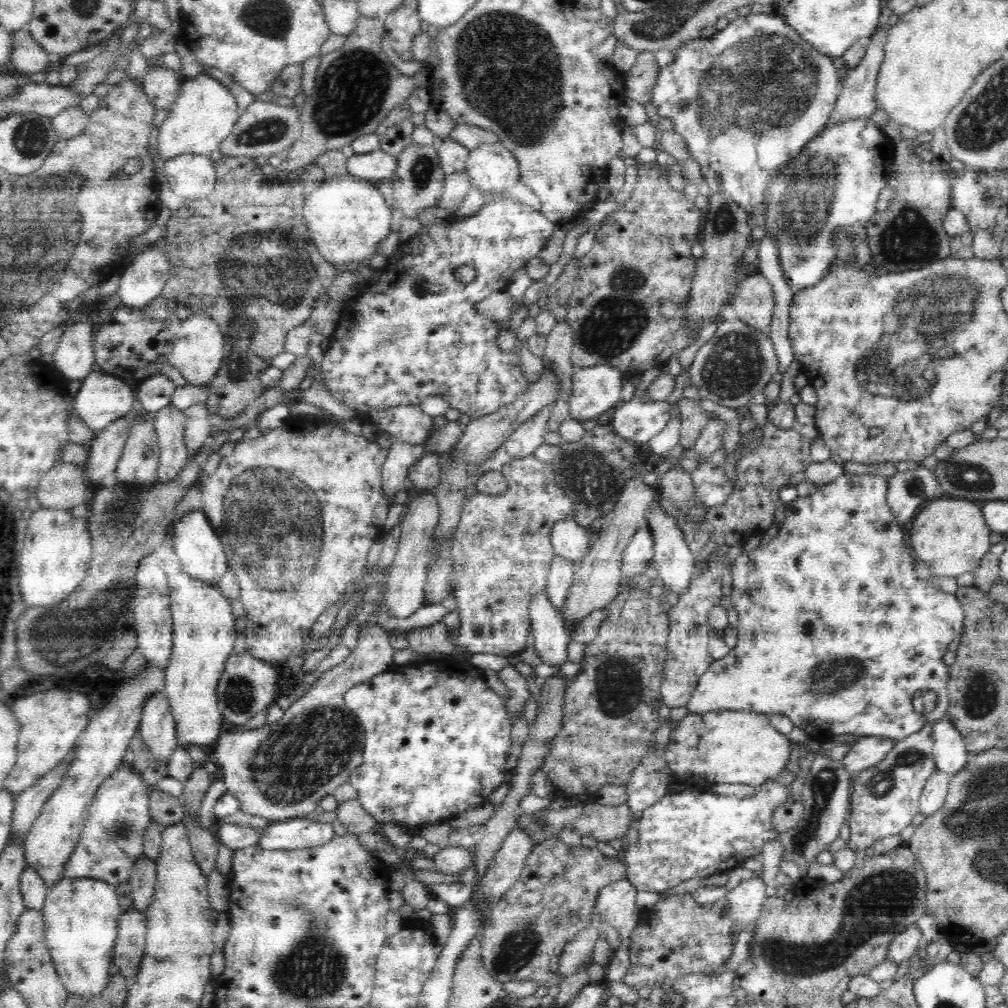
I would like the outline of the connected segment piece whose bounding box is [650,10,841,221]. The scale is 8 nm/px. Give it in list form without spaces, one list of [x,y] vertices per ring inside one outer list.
[[[775,11],[762,13],[751,13],[747,16],[738,17],[723,29],[717,31],[710,38],[702,38],[701,36],[686,41],[684,46],[680,45],[676,52],[676,62],[659,68],[656,82],[651,90],[651,102],[658,110],[660,118],[670,118],[674,124],[673,131],[677,132],[686,143],[690,156],[698,162],[703,176],[703,180],[708,183],[711,194],[723,192],[729,196],[742,210],[749,214],[749,218],[756,218],[759,221],[764,219],[766,214],[766,188],[770,184],[772,176],[788,164],[790,160],[794,160],[802,152],[802,148],[812,142],[812,138],[816,134],[820,134],[829,124],[830,114],[834,110],[837,98],[838,88],[840,88],[840,76],[838,76],[838,68],[834,66],[834,62],[827,55],[821,54],[819,50],[804,40],[796,30],[794,30],[786,21],[784,16],[780,17]]]

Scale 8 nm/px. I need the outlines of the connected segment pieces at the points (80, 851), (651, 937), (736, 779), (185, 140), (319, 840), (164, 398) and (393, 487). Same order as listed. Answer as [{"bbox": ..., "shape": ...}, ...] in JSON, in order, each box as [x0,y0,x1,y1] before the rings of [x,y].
[{"bbox":[61,762,154,886],"shape":[[[125,762],[98,788],[88,808],[83,829],[61,878],[91,878],[117,886],[127,882],[134,862],[142,858],[145,830],[154,822],[150,814],[148,786]]]},{"bbox":[623,893,735,990],"shape":[[[680,893],[675,894],[669,897],[661,895],[658,902],[650,909],[647,913],[647,917],[644,918],[644,922],[639,922],[637,927],[632,931],[630,935],[630,944],[629,944],[629,959],[630,966],[627,970],[627,973],[623,977],[624,984],[630,986],[634,990],[640,990],[640,988],[646,987],[660,987],[668,988],[672,986],[673,982],[680,977],[681,975],[686,974],[705,974],[710,975],[714,974],[714,970],[718,970],[732,954],[732,949],[734,948],[735,938],[734,938],[734,919],[729,916],[729,904],[728,901],[724,898],[717,900],[714,904],[710,905],[701,905],[694,900],[694,895],[692,893]]]},{"bbox":[665,710,791,788],"shape":[[[713,710],[702,714],[688,713],[672,730],[665,756],[673,778],[706,776],[714,782],[750,784],[755,788],[779,776],[789,763],[791,741],[770,725],[767,714],[745,710]]]},{"bbox":[157,74,241,160],"shape":[[[199,74],[181,84],[178,98],[158,129],[157,154],[170,160],[180,154],[216,156],[219,146],[230,136],[241,112],[228,87],[208,74]]]},{"bbox":[257,817,335,850],"shape":[[[296,817],[272,822],[265,828],[257,845],[266,850],[310,848],[324,844],[335,836],[330,823]]]},{"bbox":[137,372,177,414],"shape":[[[158,372],[142,382],[137,397],[144,410],[149,414],[155,414],[166,405],[171,404],[177,386],[165,374]]]},{"bbox":[382,439,425,504],"shape":[[[393,439],[394,444],[388,450],[382,469],[382,490],[385,500],[394,504],[396,494],[404,490],[402,482],[406,480],[410,467],[424,456],[425,444],[408,444]]]}]

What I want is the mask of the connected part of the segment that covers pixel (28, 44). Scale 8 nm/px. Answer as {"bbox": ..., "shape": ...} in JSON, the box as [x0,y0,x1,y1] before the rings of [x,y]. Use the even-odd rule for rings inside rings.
{"bbox":[10,28,53,74],"shape":[[[24,28],[13,33],[14,46],[10,54],[10,66],[24,74],[44,72],[53,59],[52,54],[47,53],[38,44],[38,41],[30,34],[29,29]]]}

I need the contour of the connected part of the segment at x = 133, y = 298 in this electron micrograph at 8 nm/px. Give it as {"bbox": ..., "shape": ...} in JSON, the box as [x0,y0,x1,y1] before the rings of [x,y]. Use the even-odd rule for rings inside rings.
{"bbox":[116,244,170,311],"shape":[[[151,244],[145,252],[136,256],[121,276],[116,292],[121,307],[132,311],[145,310],[159,298],[170,278],[170,260]]]}

